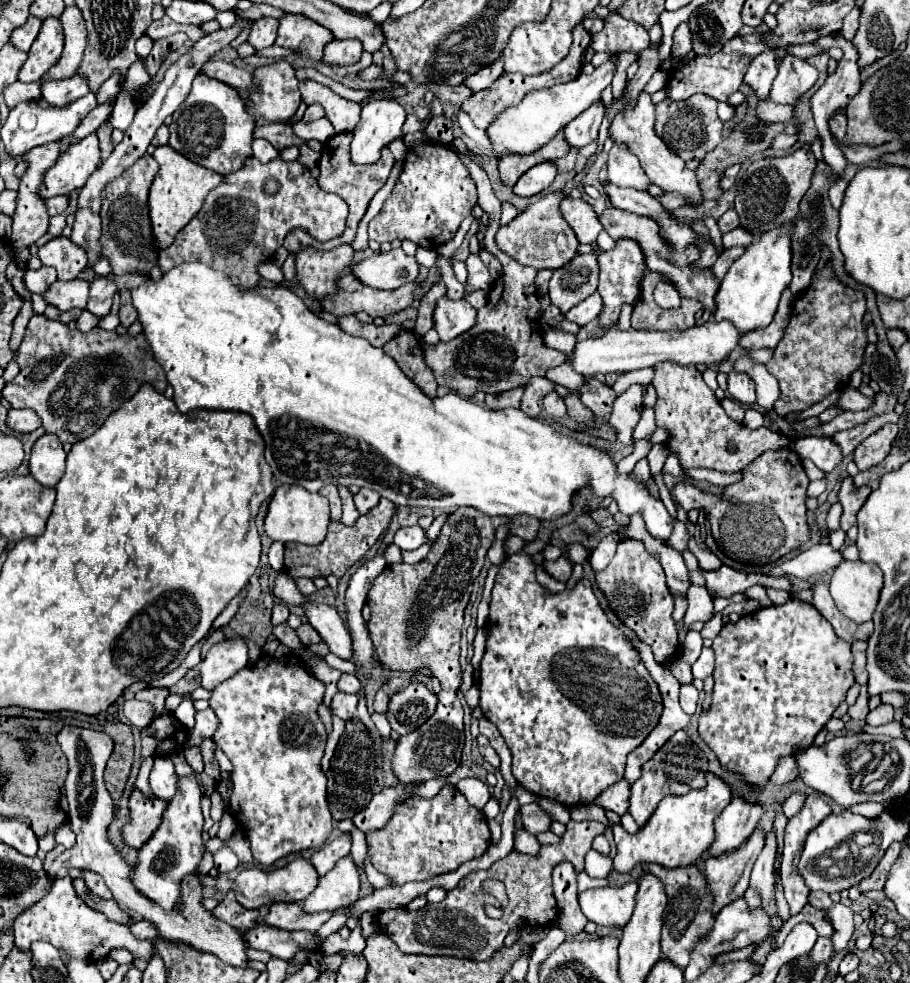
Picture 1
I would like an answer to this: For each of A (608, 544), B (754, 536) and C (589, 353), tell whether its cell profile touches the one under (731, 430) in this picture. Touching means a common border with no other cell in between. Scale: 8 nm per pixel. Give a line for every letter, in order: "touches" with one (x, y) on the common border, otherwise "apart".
A: apart
B: touches (762, 453)
C: touches (674, 362)

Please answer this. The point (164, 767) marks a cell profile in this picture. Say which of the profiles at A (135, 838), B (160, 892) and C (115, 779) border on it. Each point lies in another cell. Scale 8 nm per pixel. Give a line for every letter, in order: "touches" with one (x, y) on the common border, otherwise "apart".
A: touches (162, 798)
B: touches (176, 788)
C: apart

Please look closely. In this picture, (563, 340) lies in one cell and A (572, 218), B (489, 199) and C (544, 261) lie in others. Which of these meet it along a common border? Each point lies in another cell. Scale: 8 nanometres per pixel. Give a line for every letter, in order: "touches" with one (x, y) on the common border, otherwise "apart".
A: apart
B: touches (553, 347)
C: apart

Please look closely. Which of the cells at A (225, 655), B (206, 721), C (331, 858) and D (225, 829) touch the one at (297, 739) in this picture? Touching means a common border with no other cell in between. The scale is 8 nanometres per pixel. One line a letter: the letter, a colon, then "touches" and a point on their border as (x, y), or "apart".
A: touches (227, 678)
B: touches (217, 719)
C: touches (323, 846)
D: touches (233, 817)

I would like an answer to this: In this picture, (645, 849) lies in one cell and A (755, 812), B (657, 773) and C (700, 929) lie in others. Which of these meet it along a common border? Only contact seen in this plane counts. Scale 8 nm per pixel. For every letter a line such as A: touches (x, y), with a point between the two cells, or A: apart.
A: touches (714, 831)
B: touches (676, 794)
C: touches (666, 867)

